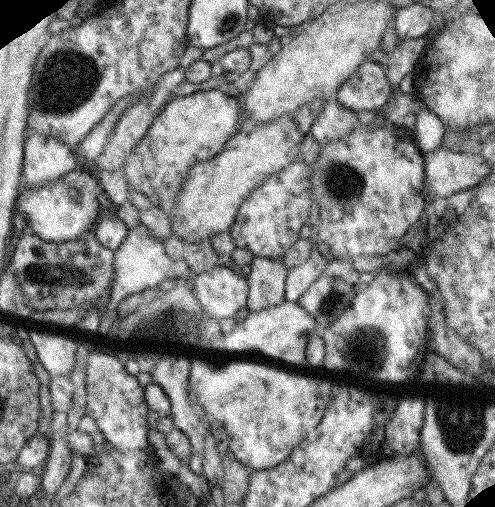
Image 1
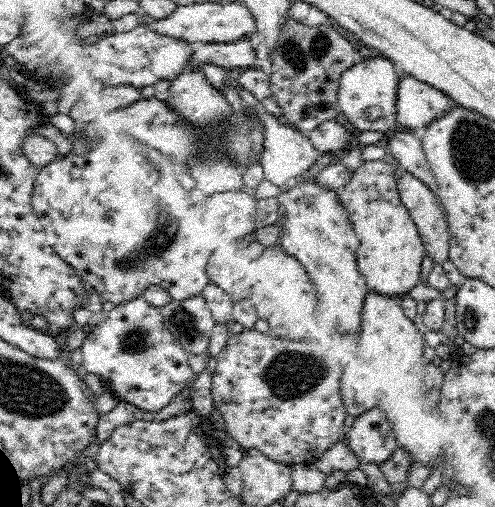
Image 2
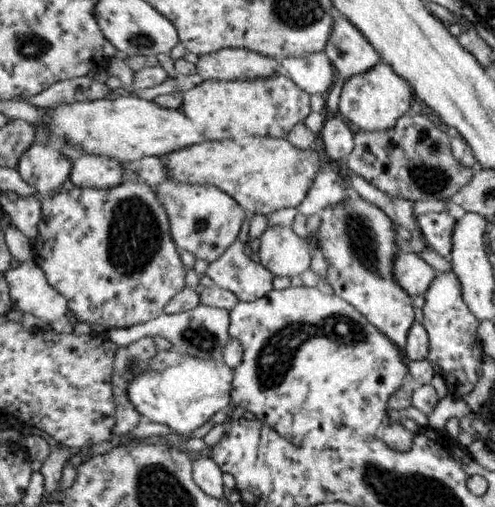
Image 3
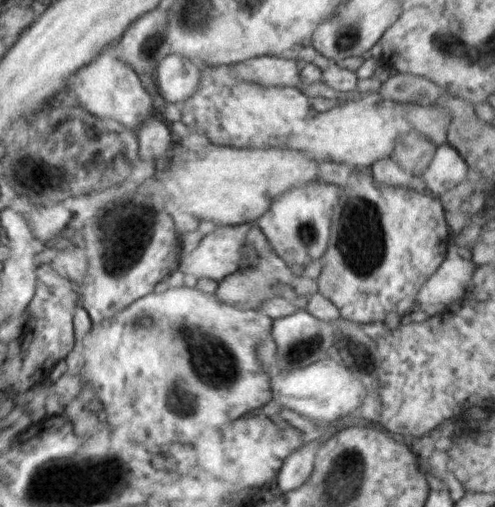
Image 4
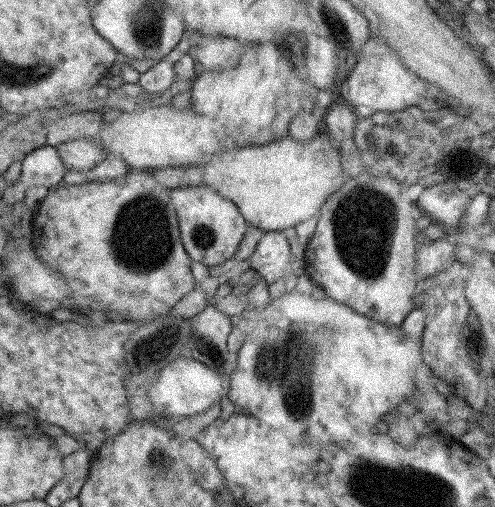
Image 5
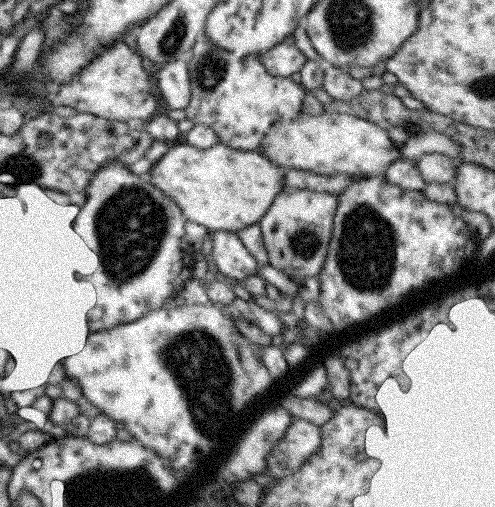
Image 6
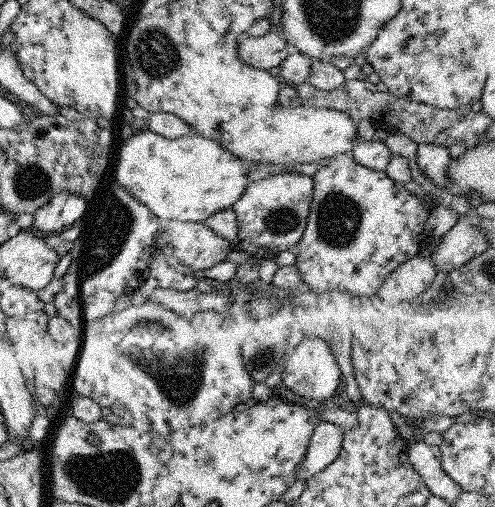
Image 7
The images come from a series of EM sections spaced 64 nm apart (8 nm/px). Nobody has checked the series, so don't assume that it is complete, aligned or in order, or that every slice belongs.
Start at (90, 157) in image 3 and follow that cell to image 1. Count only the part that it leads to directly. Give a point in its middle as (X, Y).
(334, 122)

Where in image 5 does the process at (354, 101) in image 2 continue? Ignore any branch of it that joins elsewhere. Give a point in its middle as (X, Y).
(383, 82)

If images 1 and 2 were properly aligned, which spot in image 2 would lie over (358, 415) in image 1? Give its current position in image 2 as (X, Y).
(42, 289)

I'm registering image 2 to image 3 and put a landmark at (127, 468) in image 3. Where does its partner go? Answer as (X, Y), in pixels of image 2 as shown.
(71, 419)

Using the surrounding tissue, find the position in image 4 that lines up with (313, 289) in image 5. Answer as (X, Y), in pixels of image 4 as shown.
(165, 285)

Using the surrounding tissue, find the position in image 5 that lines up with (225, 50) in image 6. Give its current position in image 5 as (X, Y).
(275, 27)

